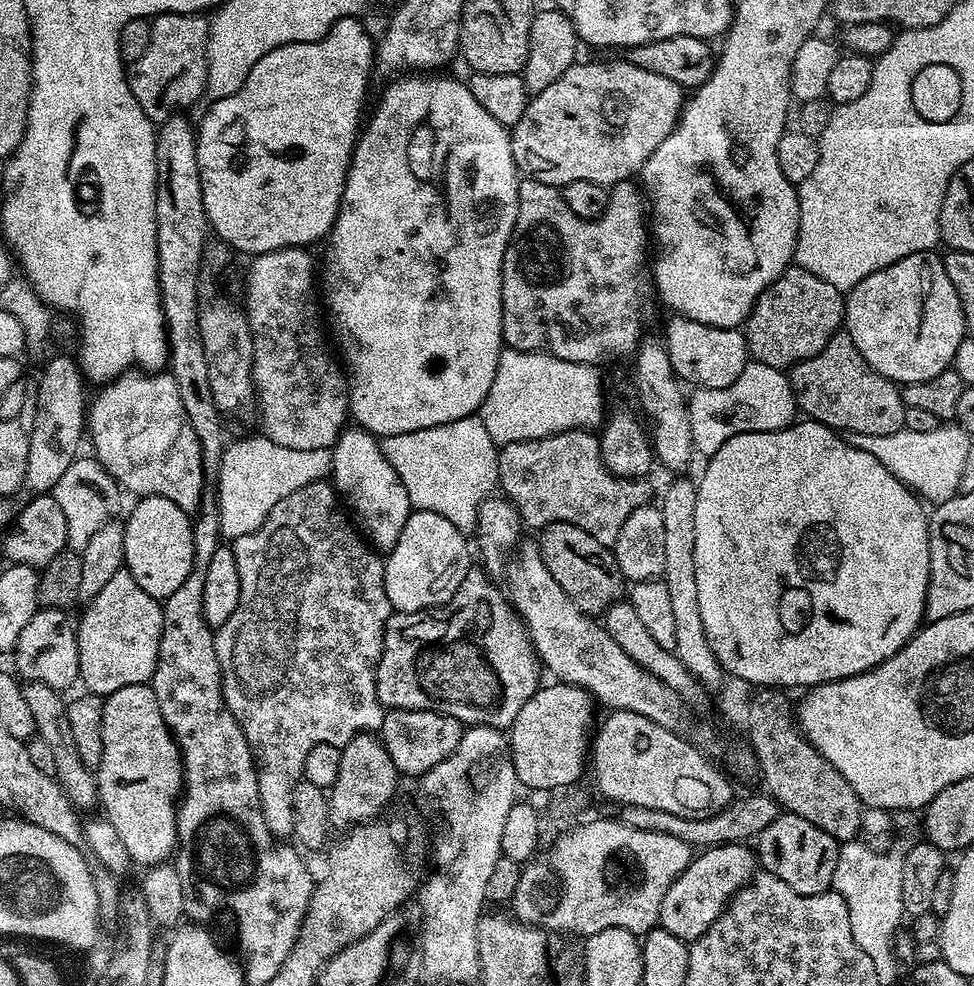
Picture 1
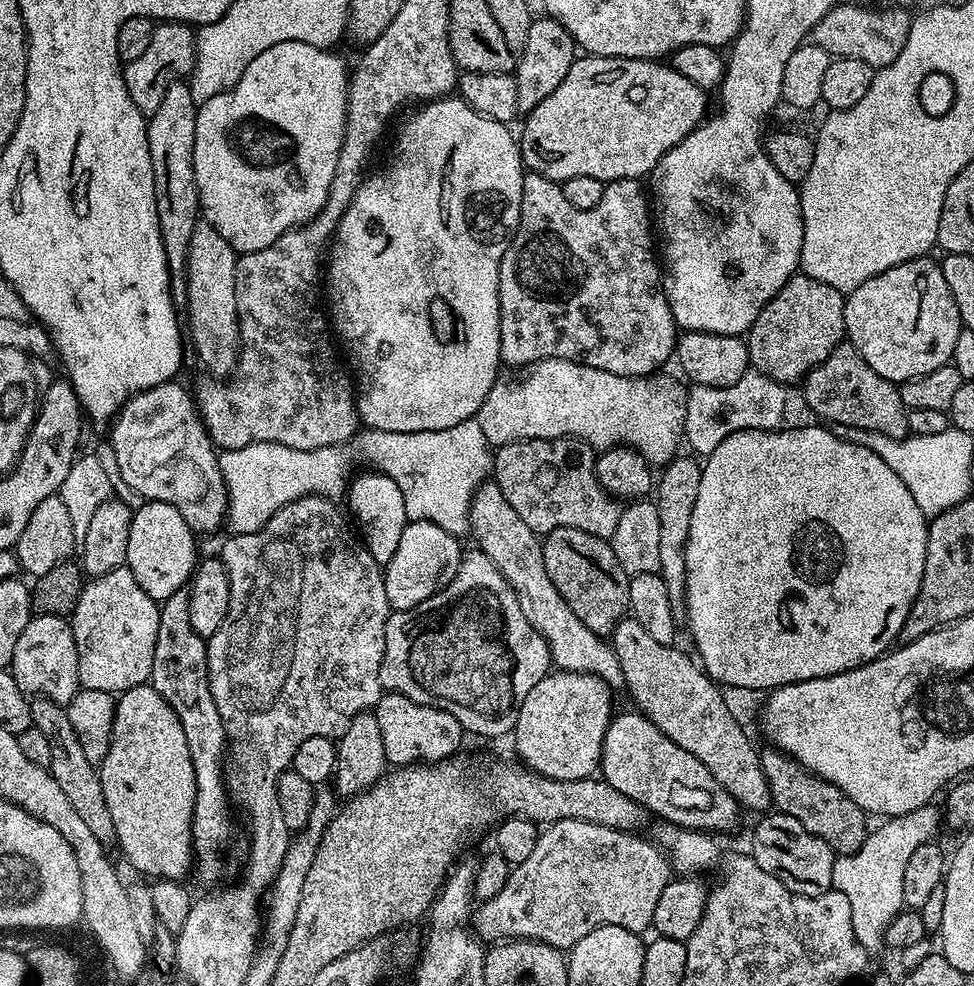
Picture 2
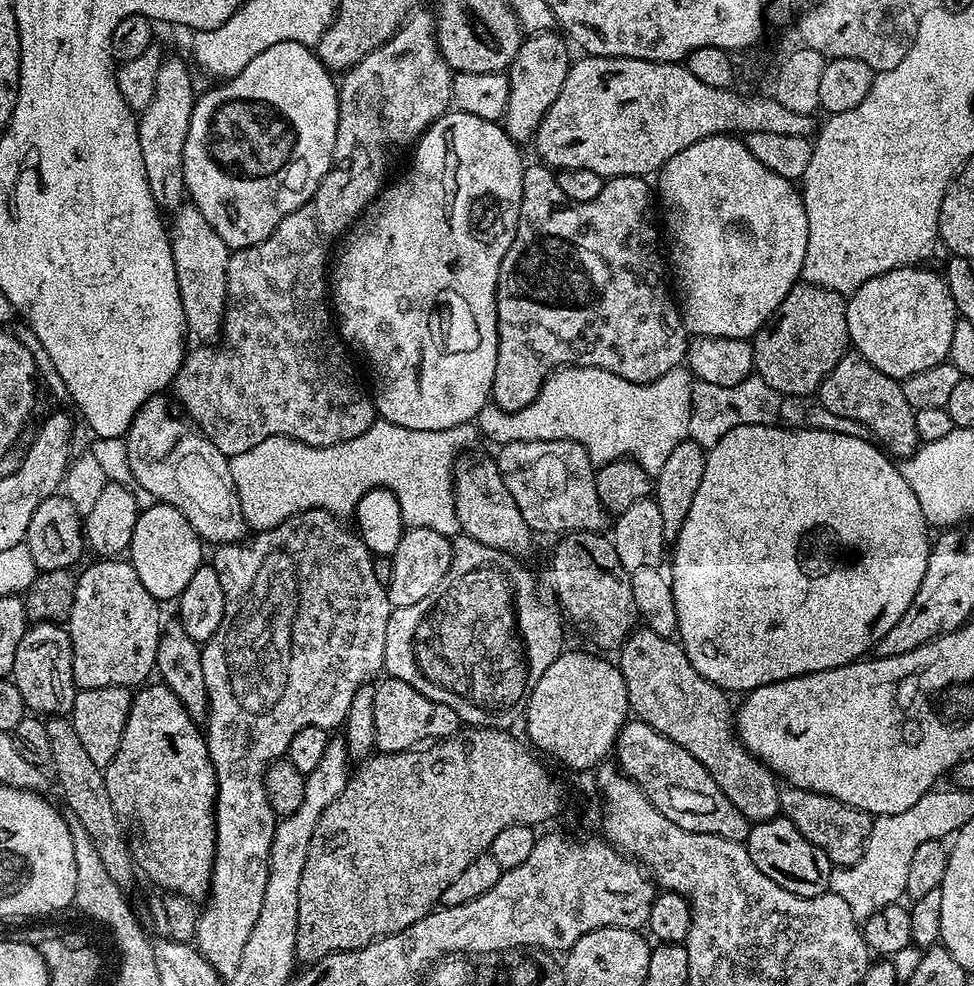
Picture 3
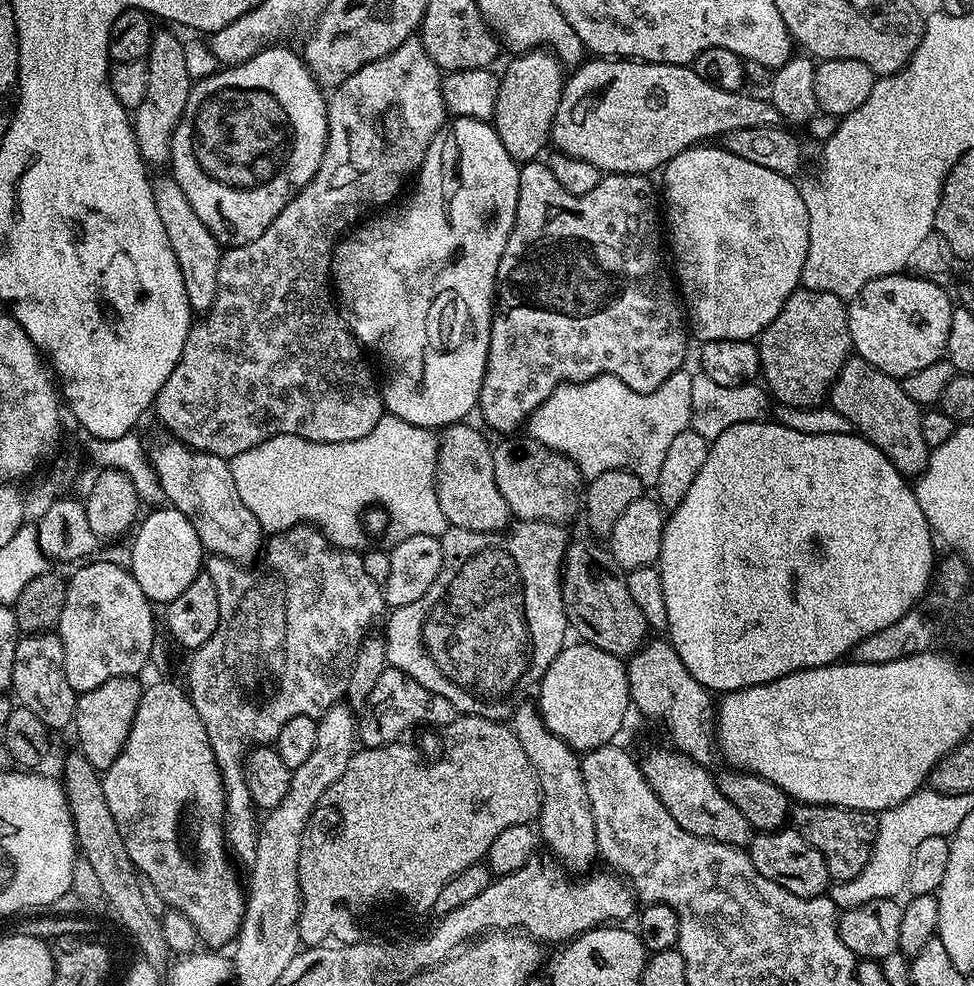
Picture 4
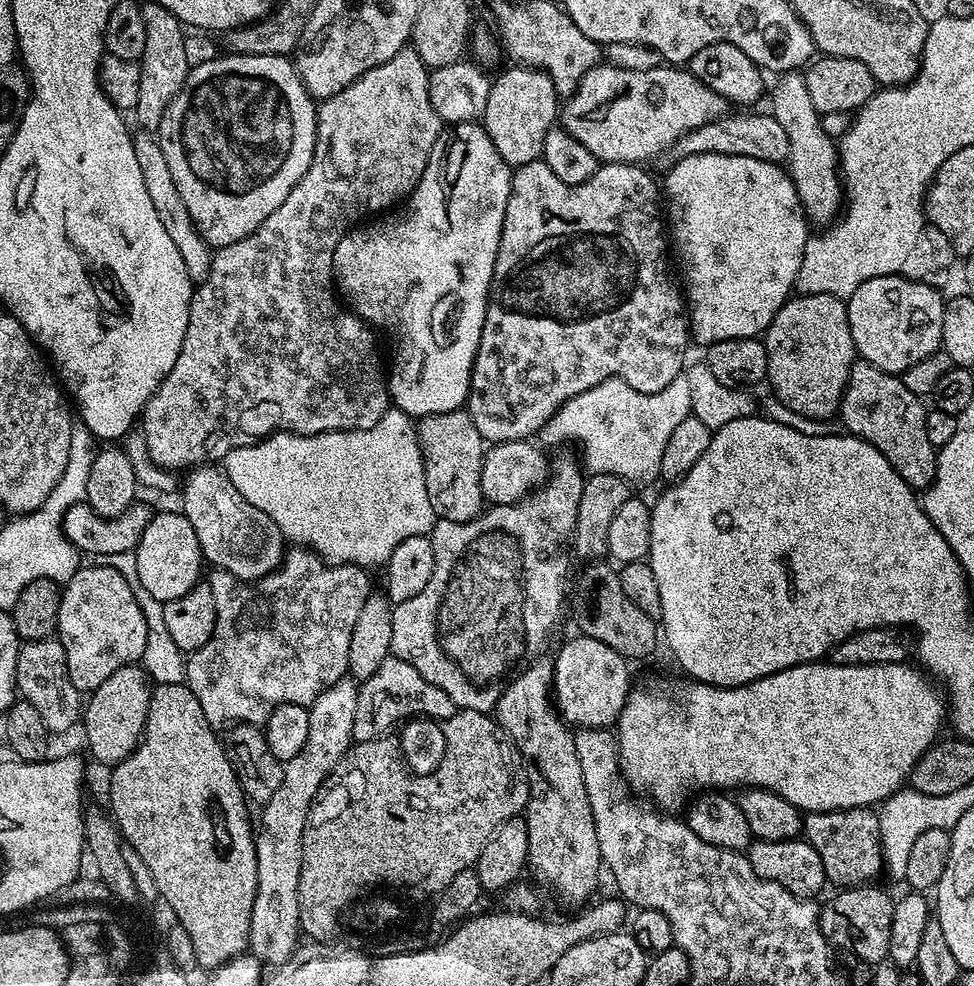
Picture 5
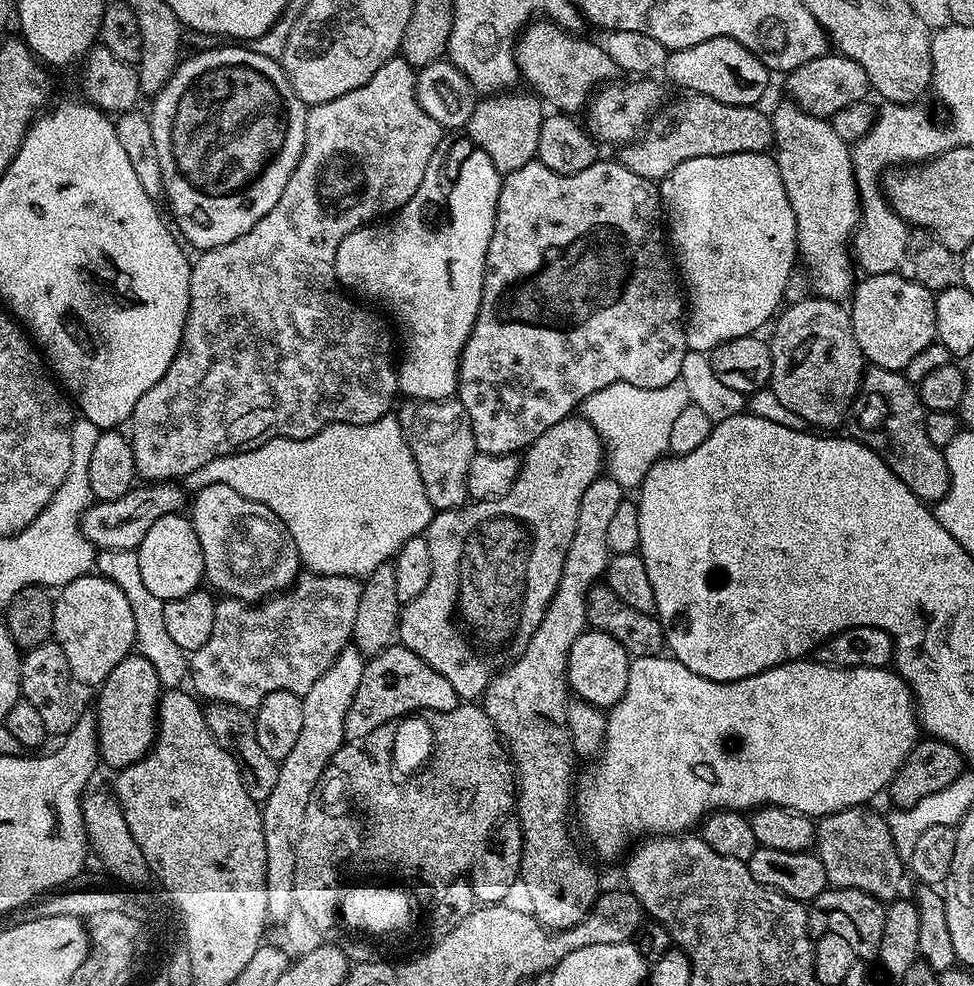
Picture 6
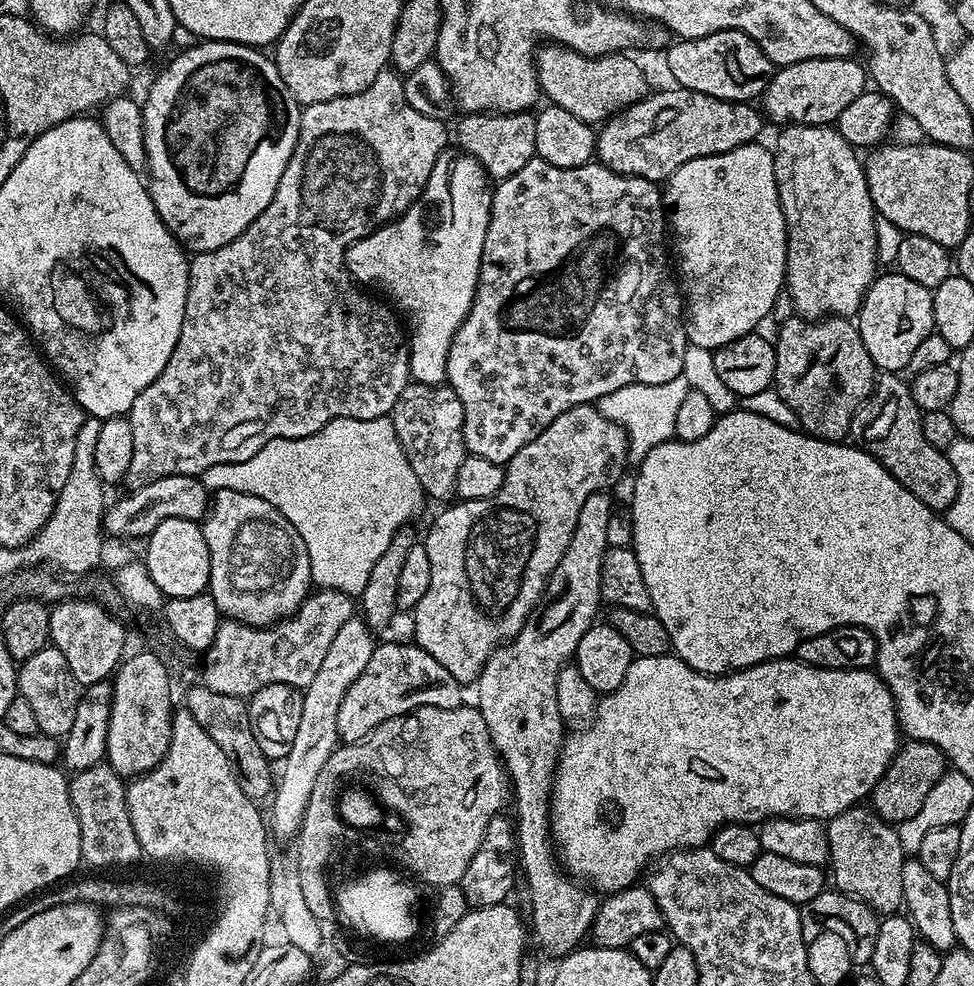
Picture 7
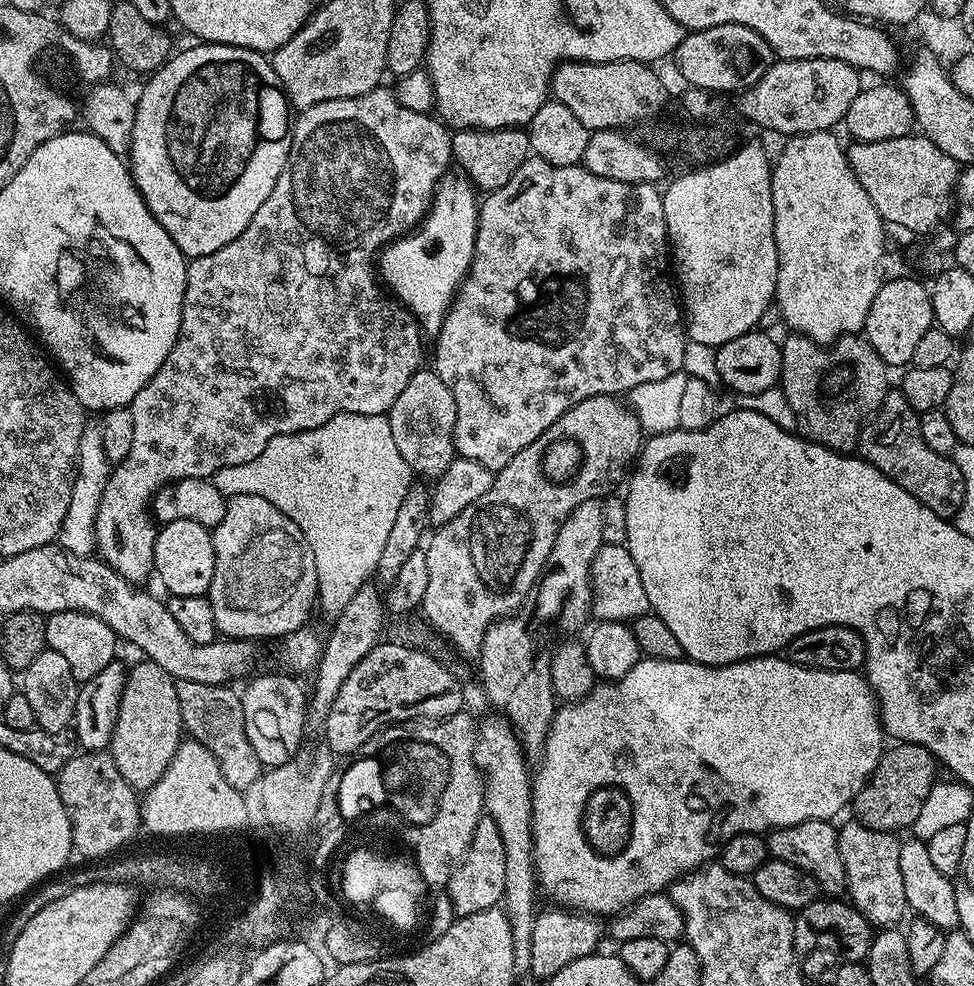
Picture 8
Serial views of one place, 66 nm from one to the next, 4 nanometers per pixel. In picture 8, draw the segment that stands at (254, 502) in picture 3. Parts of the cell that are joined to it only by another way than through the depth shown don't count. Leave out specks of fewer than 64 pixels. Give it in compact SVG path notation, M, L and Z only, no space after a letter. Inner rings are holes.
M340 412L317 428L284 432L270 438L266 450L262 450L258 458L238 466L219 468L214 479L224 497L254 494L266 498L270 506L278 506L278 510L282 510L282 514L302 530L310 551L314 553L314 566L318 570L316 595L319 611L324 611L328 618L335 618L346 610L350 598L354 598L354 594L373 577L382 546L386 546L394 517L402 506L402 498L406 498L406 490L414 482L414 473L394 443L387 415Z

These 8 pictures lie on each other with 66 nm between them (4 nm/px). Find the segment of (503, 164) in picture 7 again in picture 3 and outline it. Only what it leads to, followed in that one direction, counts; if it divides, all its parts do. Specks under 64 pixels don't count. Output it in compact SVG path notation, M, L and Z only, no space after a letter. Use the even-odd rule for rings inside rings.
M556 30L533 32L521 39L518 54L514 54L514 62L506 70L510 98L502 121L504 132L517 146L524 146L535 137L546 110L550 110L554 98L558 98L558 90L562 90L570 67L568 48L569 41Z

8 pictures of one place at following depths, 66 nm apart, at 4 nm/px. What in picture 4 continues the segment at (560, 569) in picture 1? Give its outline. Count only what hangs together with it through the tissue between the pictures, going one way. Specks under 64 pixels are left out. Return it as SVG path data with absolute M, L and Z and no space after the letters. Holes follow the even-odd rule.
M573 539L564 551L560 585L568 627L573 633L580 635L577 637L583 643L598 646L598 650L606 650L606 654L621 658L633 656L649 639L648 623L646 618L642 618L642 610L638 610L634 598L630 598L625 569L614 562L611 551L605 545L604 548L600 545L603 543L587 539Z

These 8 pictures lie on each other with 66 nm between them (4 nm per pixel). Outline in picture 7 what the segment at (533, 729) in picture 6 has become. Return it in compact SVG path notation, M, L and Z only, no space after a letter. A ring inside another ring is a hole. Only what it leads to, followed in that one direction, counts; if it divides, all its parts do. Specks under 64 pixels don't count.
M607 491L595 492L594 494L590 494L590 498L586 498L586 502L582 502L582 510L578 514L578 522L574 526L574 534L570 538L570 546L566 546L566 550L562 554L558 566L553 570L551 578L548 579L548 587L544 589L544 595L538 605L538 611L535 613L534 618L529 619L524 629L520 631L514 639L501 644L500 647L492 651L490 658L486 662L486 666L480 671L480 676L474 682L474 689L476 688L475 707L479 708L482 718L486 722L486 726L489 727L492 745L499 753L500 760L506 765L506 772L510 777L511 791L513 793L516 791L514 827L516 829L516 844L518 847L518 864L522 869L523 880L525 878L528 882L528 900L532 903L532 924L530 920L530 928L531 931L532 928L536 931L536 940L540 943L541 950L549 952L550 955L556 956L555 958L566 957L585 943L586 937L591 933L592 923L594 922L596 911L600 905L600 900L597 899L597 897L592 897L594 892L591 887L585 886L581 881L569 876L568 873L564 871L554 851L552 833L550 831L550 797L552 795L552 779L556 776L556 762L560 758L560 749L564 747L564 738L566 735L566 725L562 714L558 710L558 674L561 668L565 667L566 660L564 660L564 656L568 656L568 658L575 657L578 642L582 642L582 634L586 634L586 630L590 630L593 624L597 623L598 620L596 611L599 610L600 604L602 605L602 597L600 595L600 571L602 570L604 556L609 550L608 543L606 542L606 526L610 523L610 518L614 511L614 505L612 505L612 500L608 495L609 493Z

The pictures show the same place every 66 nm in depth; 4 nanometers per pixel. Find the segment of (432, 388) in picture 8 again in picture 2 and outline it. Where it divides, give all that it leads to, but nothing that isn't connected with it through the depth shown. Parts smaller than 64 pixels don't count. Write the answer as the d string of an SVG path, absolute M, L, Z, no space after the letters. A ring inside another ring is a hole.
M485 482L476 489L470 506L470 536L480 543L477 544L479 551L492 559L515 590L522 614L526 614L530 624L547 642L553 665L565 672L594 674L605 680L609 688L619 689L624 682L622 666L611 643L603 636L596 636L594 630L587 628L578 614L566 606L566 598L558 594L554 582L550 582L550 574L546 574L541 537L518 518L518 510L506 502L506 494L502 494L495 482Z

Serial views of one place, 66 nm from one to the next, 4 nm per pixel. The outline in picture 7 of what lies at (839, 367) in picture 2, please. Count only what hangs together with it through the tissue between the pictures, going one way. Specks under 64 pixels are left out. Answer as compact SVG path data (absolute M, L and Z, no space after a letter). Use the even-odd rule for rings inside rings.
M880 374L876 378L876 387L868 401L862 404L852 419L851 439L864 451L870 453L918 502L922 502L932 512L947 513L948 508L958 498L958 474L954 474L954 466L950 462L947 451L930 446L926 442L926 434L922 434L922 413L914 402L912 390L907 379L896 374Z

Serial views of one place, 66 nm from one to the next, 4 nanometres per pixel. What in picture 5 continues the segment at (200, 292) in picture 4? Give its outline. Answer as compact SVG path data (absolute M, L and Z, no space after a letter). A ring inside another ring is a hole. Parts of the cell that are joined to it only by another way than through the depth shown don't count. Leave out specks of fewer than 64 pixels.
M148 132L135 133L133 140L138 166L142 169L142 182L145 183L146 191L149 193L150 202L153 203L166 234L170 235L175 246L178 247L178 252L186 263L188 276L194 282L203 281L208 275L212 250L201 238L193 220L189 217L189 211L186 210L186 204L178 194L178 188L174 184L174 178L171 177L170 166L166 163L166 156L160 148L159 141Z

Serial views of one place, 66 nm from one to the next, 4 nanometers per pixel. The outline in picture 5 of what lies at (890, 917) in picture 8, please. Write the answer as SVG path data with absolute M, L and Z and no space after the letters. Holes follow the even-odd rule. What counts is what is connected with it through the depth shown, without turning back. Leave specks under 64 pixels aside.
M871 807L843 808L840 812L810 812L804 816L803 839L822 858L824 879L829 885L864 886L885 871L878 815Z

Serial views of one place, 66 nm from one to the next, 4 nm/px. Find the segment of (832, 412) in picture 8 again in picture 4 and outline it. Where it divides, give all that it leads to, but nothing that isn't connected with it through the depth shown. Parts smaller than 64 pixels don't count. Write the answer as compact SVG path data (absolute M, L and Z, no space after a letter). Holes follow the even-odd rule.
M799 287L786 298L778 318L770 322L758 337L760 349L760 376L777 405L785 404L791 408L818 408L829 399L832 383L838 378L842 366L853 355L848 309L845 301L839 300L829 292L819 292Z

